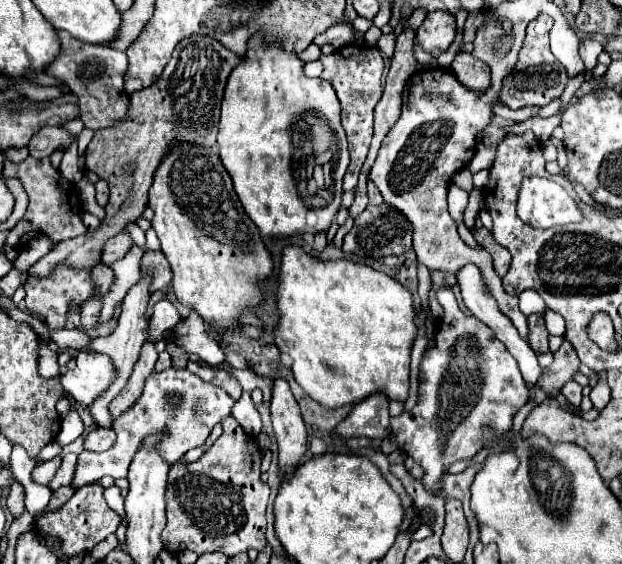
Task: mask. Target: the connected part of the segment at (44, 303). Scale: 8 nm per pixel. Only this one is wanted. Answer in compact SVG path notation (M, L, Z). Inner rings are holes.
M58 265L48 277L28 277L26 281L24 303L30 313L44 317L48 329L62 329L70 305L82 305L90 295L96 293L96 285L90 279L90 269L74 269L68 265Z

